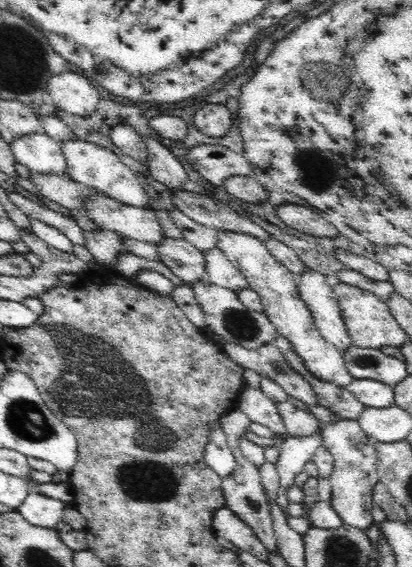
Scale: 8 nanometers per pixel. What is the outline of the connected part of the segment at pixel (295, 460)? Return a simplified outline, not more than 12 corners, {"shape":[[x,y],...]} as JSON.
{"shape":[[321,428],[279,446],[276,503],[288,518],[287,491],[324,446]]}

